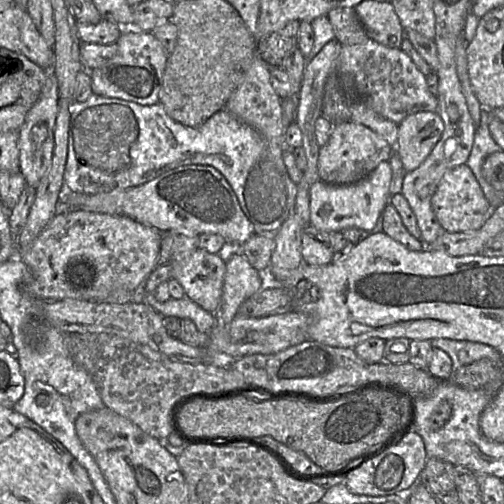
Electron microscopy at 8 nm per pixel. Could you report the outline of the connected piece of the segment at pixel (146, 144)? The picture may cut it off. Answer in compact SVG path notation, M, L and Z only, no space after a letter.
M92 93L84 102L72 101L70 105L70 126L68 135L68 153L64 172L65 192L83 193L95 195L99 193L111 192L114 190L126 190L145 184L159 175L184 165L208 165L218 170L230 184L237 196L241 209L247 218L253 223L256 233L264 236L272 236L278 231L283 222L294 212L296 204L296 195L298 193L298 184L294 183L288 173L284 163L284 150L288 149L283 142L271 141L262 136L253 127L239 121L233 117L227 110L221 109L206 120L200 127L191 128L180 124L169 117L160 103L154 105L141 105L135 102L122 100L119 98L108 98Z

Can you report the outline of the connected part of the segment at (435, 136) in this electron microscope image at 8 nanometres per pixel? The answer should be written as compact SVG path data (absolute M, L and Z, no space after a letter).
M417 112L399 124L395 150L406 172L422 164L440 140L443 131L444 123L438 112Z

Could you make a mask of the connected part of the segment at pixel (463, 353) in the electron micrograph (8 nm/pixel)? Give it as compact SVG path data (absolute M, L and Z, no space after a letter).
M438 338L430 340L430 343L434 348L441 349L450 356L452 373L463 365L471 364L483 358L503 361L497 350L479 342Z

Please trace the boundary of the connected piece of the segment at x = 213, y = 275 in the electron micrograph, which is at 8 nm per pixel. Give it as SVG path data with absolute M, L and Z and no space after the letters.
M197 248L192 252L183 252L175 255L167 264L171 268L171 278L175 279L182 286L185 297L192 300L205 311L214 314L221 301L226 262L217 254L211 254L203 249Z

